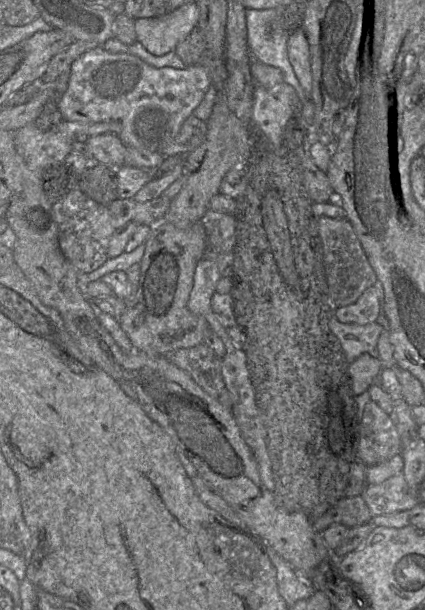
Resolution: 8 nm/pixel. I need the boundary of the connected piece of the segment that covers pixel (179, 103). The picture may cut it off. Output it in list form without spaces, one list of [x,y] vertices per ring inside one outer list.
[[[97,45],[90,50],[79,55],[71,64],[70,76],[66,90],[62,93],[57,102],[57,109],[60,113],[60,118],[71,122],[107,122],[107,121],[118,121],[121,124],[121,129],[116,134],[125,147],[133,147],[141,150],[147,150],[151,152],[159,152],[159,150],[169,143],[171,143],[180,131],[183,122],[193,114],[193,111],[202,102],[208,87],[211,85],[211,76],[206,68],[199,64],[185,66],[181,69],[173,67],[153,67],[139,57],[128,54],[128,53],[110,53],[106,51],[102,46]]]

